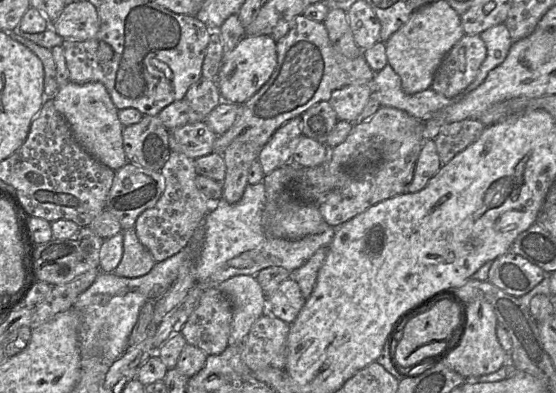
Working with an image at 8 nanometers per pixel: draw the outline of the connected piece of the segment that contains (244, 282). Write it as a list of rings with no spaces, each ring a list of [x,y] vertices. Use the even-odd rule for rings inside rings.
[[[237,275],[214,286],[228,297],[232,305],[228,345],[239,345],[255,321],[268,312],[266,294],[253,275]]]

